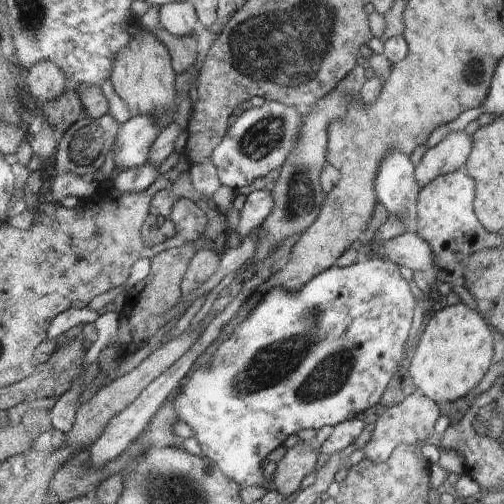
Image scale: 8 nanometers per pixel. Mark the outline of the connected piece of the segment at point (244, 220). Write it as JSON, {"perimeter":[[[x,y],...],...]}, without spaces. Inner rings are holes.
{"perimeter":[[[254,190],[246,197],[246,202],[239,210],[240,220],[235,229],[242,238],[246,238],[252,230],[256,230],[270,214],[274,208],[274,200],[270,190]]]}

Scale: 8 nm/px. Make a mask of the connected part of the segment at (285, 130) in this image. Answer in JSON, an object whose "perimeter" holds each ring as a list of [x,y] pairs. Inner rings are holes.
{"perimeter":[[[267,100],[258,108],[242,111],[235,118],[234,128],[230,129],[229,136],[213,154],[222,182],[230,188],[244,188],[252,184],[254,178],[262,178],[272,170],[278,172],[278,168],[292,156],[303,124],[303,109],[278,101]]]}

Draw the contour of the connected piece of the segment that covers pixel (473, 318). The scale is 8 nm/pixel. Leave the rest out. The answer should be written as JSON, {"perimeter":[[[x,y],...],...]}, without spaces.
{"perimeter":[[[462,302],[440,308],[426,324],[414,356],[410,359],[410,376],[416,390],[443,407],[466,396],[474,386],[478,386],[492,364],[492,344],[490,330],[480,312]]]}

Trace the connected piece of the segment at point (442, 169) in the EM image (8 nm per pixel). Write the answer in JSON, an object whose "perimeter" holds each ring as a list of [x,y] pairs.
{"perimeter":[[[450,132],[440,144],[426,150],[426,153],[414,167],[416,192],[428,186],[434,178],[451,172],[463,170],[472,150],[472,137],[466,132]]]}

